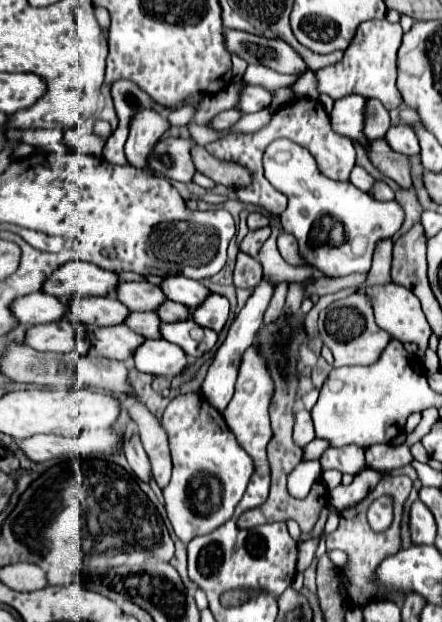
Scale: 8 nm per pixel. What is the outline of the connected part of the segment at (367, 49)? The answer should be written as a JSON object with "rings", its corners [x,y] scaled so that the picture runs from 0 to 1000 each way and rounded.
{"rings":[[[873,32],[819,35],[796,71],[778,84],[778,93],[756,106],[738,106],[715,116],[719,148],[742,151],[756,161],[778,158],[787,151],[851,158],[869,167],[873,177],[910,170],[910,154],[896,141],[896,84],[905,77],[905,64],[910,64],[905,39],[882,39]]]}

